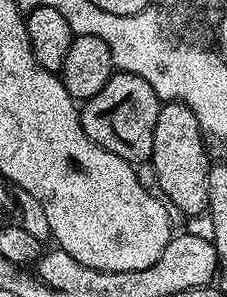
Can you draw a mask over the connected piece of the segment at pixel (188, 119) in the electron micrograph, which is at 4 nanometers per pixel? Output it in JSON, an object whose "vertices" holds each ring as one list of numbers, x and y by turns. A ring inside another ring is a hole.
{"vertices":[[170,101,161,104,158,111,158,123,154,123,154,147,150,158,152,173,156,176,155,188,162,194,163,200,167,202,173,210,181,209,185,215,200,215,208,207,208,166,210,158,204,150,205,134,200,128,198,119,194,111,181,101]]}

